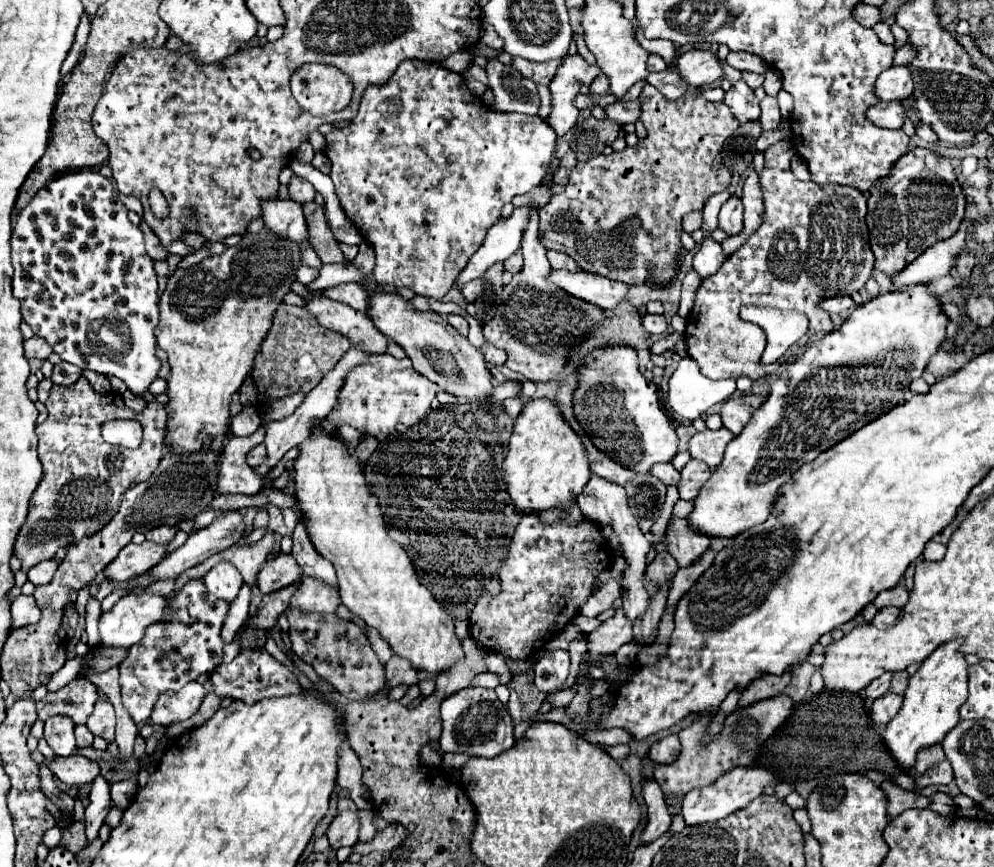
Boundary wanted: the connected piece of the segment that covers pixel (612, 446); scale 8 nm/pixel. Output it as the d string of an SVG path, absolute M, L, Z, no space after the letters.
M609 347L595 351L591 357L583 359L585 367L579 371L579 389L573 397L575 415L583 425L585 433L591 435L597 449L613 457L613 461L635 473L649 473L655 463L671 463L679 451L679 437L673 423L659 407L659 389L655 383L647 381L637 369L637 355L631 347Z

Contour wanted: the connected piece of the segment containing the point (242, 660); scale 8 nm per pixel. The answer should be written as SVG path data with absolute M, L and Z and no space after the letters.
M265 647L257 649L257 653L243 653L243 649L241 649L239 655L231 663L219 665L213 671L211 685L213 685L213 693L241 699L249 705L253 705L265 697L285 697L285 695L301 691L301 685L299 685L295 673L289 671L283 663L279 663L273 655L269 655L269 651Z

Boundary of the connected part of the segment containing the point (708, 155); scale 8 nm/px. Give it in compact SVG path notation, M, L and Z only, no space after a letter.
M645 85L643 91L641 91L641 97L639 97L639 103L641 103L641 122L645 124L647 130L647 136L643 141L639 141L635 147L625 147L623 151L615 151L611 155L597 155L597 157L591 157L589 161L585 163L577 163L575 169L569 173L569 183L565 187L565 191L561 195L553 195L549 199L549 203L545 207L539 209L539 241L541 245L545 245L545 249L555 249L555 251L561 251L561 253L567 253L569 257L573 257L585 271L589 273L595 273L595 275L603 275L603 277L609 277L609 279L619 279L623 283L629 283L629 285L641 285L645 283L647 279L653 281L653 283L669 283L673 277L675 277L675 271L677 271L677 251L681 249L681 243L679 243L679 231L681 231L681 219L683 215L691 213L691 211L701 211L705 201L723 191L727 185L729 185L729 179L731 179L731 173L721 165L719 161L719 151L721 151L721 145L725 143L725 139L729 139L733 135L733 131L739 127L739 123L735 121L735 117L731 115L729 107L723 103L723 101L707 101L703 99L701 95L683 95L675 101L667 99L657 87L653 85Z

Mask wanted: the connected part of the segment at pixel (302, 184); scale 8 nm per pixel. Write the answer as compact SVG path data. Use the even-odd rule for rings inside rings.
M291 177L291 181L289 181L289 197L293 199L293 201L297 201L297 203L307 203L307 201L313 201L313 197L315 197L315 189L313 189L313 185L309 185L305 179L301 179L301 177Z

